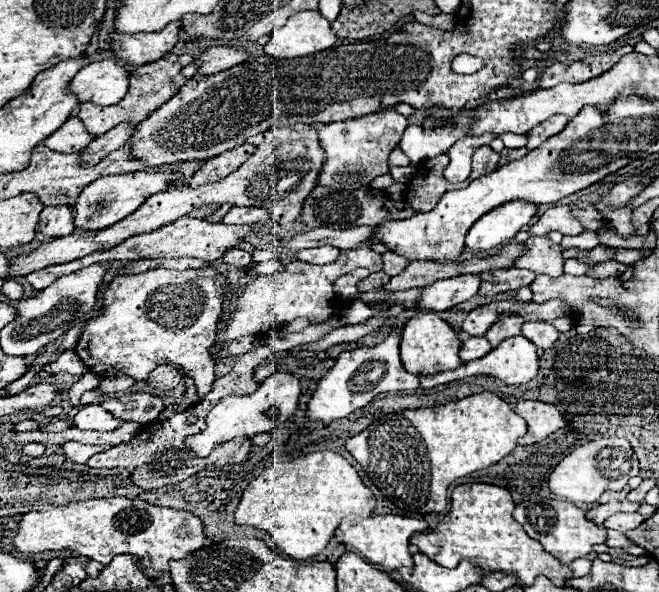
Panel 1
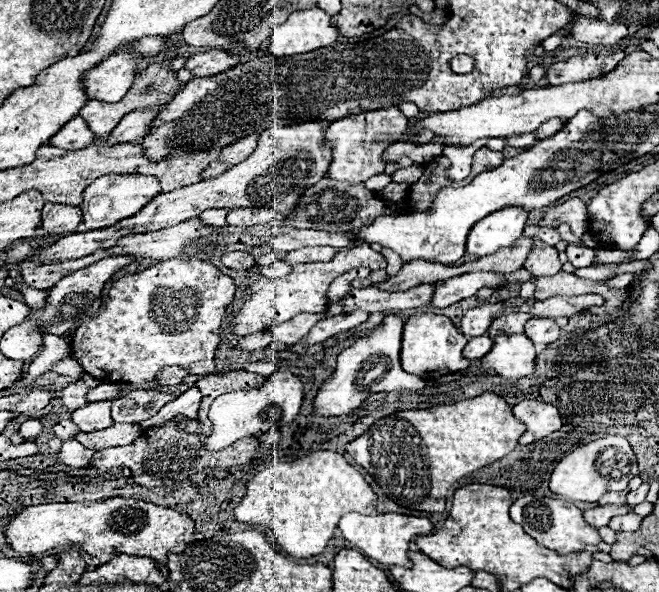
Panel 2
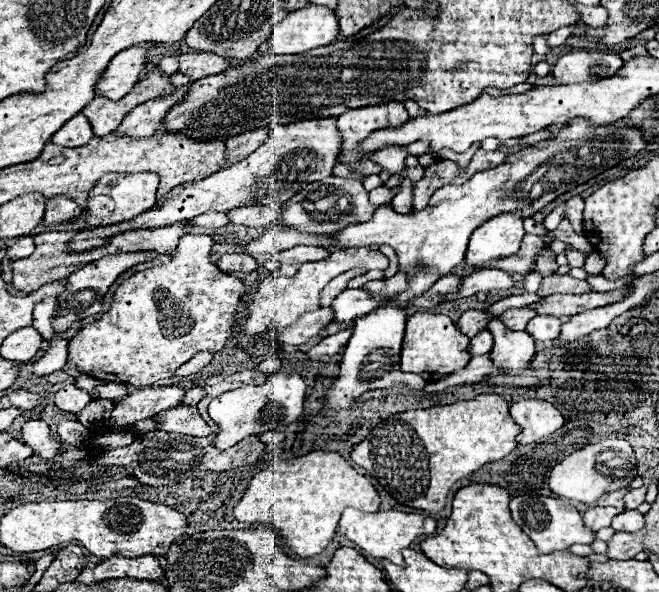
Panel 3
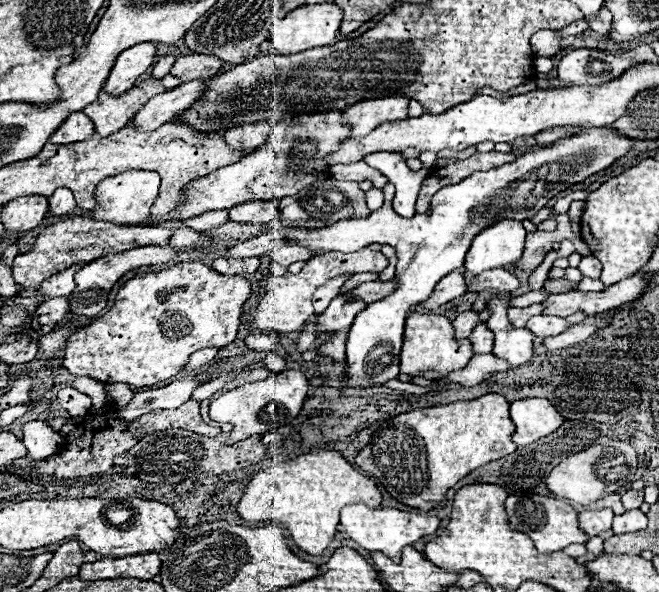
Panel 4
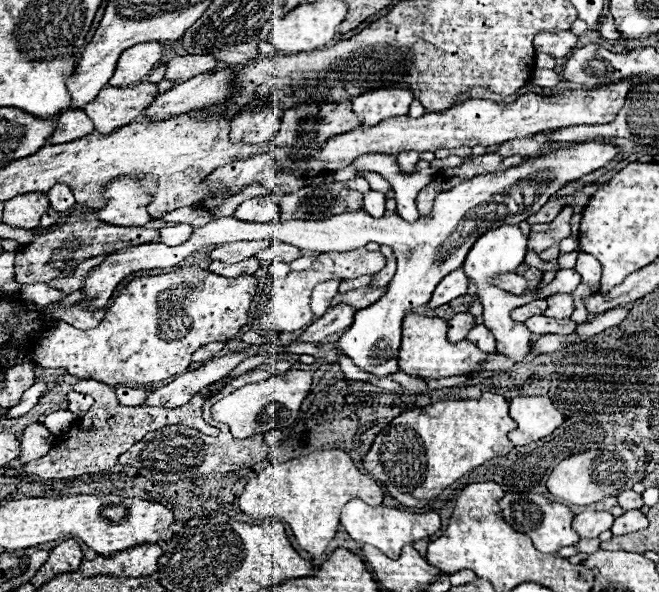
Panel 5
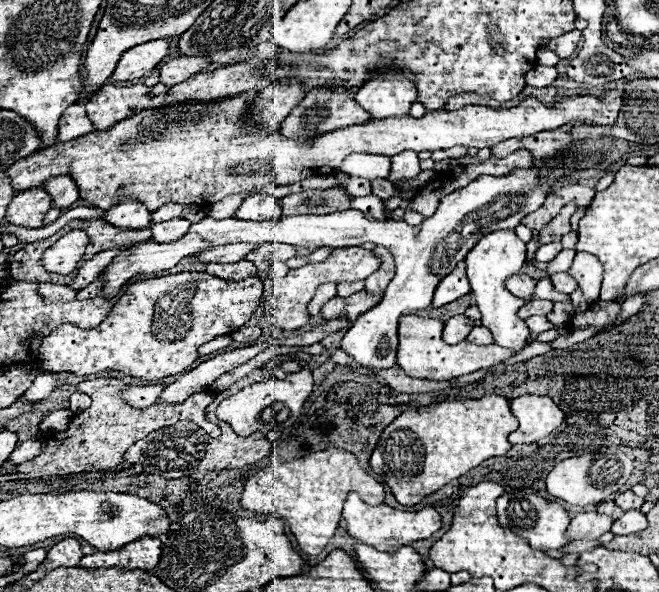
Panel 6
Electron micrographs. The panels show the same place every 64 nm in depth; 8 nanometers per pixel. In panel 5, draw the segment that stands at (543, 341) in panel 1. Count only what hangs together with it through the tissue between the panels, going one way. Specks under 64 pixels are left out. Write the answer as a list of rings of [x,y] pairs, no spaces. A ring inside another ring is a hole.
[[[544,314],[528,318],[526,326],[532,334],[538,334],[538,336],[544,336],[544,334],[572,334],[576,330],[576,324],[570,318],[568,320],[556,320],[556,318],[548,318]]]

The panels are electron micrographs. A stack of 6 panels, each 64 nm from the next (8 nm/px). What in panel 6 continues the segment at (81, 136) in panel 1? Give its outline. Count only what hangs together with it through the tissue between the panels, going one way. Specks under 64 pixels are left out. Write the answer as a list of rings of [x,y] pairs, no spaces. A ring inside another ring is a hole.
[[[84,104],[68,106],[58,122],[58,142],[68,142],[72,138],[80,138],[80,134],[90,134],[94,124],[88,120]]]

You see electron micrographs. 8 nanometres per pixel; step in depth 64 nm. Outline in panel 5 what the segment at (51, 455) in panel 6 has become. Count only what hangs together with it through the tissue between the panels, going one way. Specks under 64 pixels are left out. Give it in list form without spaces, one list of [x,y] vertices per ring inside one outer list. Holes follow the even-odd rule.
[[[84,378],[84,380],[76,382],[74,391],[92,396],[96,400],[94,406],[86,412],[84,418],[74,422],[66,434],[58,436],[56,444],[52,446],[52,450],[46,456],[42,456],[34,462],[28,462],[24,466],[24,470],[28,474],[42,476],[42,478],[76,478],[82,474],[110,470],[116,464],[116,458],[120,454],[124,454],[126,450],[130,450],[136,442],[140,442],[140,438],[144,438],[148,432],[160,430],[160,428],[172,426],[172,424],[196,428],[208,436],[220,434],[218,428],[212,428],[202,420],[204,398],[200,398],[200,396],[194,396],[190,402],[186,402],[180,408],[168,410],[168,408],[160,408],[160,406],[154,406],[154,408],[152,406],[150,408],[122,406],[122,404],[118,404],[118,398],[116,398],[112,386],[108,386],[104,382],[96,382],[92,378]]]

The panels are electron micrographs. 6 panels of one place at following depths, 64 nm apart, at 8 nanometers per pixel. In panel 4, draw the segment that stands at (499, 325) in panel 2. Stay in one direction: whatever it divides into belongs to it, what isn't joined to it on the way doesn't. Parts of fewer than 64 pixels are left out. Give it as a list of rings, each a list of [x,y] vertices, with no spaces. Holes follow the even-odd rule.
[[[532,304],[528,308],[508,308],[508,320],[514,328],[526,328],[526,322],[540,312],[542,312],[540,304]]]

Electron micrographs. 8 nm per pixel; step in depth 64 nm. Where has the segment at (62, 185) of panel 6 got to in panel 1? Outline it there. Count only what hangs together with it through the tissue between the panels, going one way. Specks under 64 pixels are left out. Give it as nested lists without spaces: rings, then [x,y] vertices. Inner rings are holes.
[[[46,206],[40,214],[38,232],[46,238],[58,238],[74,232],[74,216],[70,206]]]

